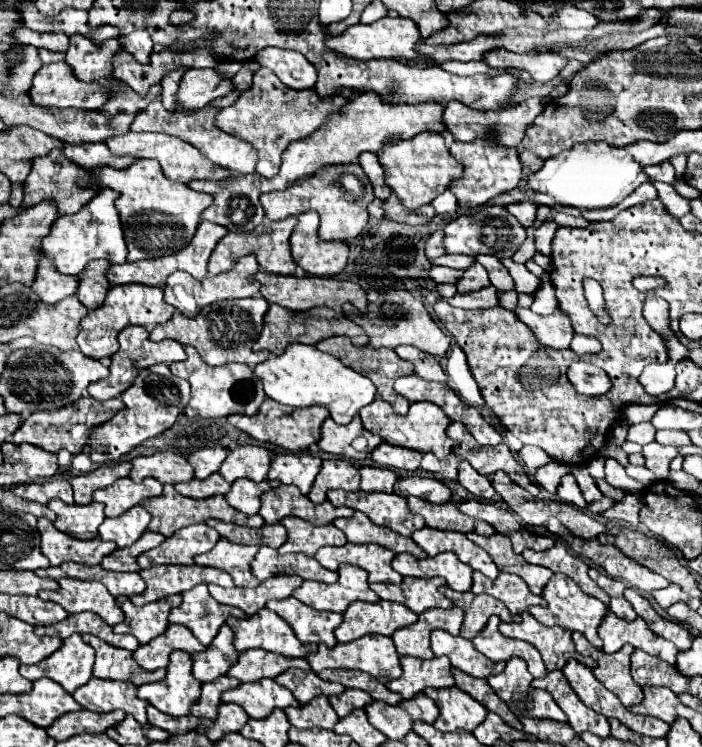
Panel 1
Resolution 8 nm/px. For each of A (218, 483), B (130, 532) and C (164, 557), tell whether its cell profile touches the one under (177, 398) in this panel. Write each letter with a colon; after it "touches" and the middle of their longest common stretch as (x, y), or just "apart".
A: apart
B: apart
C: apart

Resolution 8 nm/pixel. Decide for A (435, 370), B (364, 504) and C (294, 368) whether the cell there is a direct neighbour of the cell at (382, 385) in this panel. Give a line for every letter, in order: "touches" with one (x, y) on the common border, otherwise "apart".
A: touches (405, 359)
B: apart
C: touches (348, 366)

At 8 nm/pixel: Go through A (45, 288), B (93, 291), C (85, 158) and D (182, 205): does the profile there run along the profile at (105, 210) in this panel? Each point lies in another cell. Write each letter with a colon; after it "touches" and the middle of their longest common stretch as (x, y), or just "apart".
A: touches (57, 270)
B: touches (93, 260)
C: apart
D: touches (118, 218)

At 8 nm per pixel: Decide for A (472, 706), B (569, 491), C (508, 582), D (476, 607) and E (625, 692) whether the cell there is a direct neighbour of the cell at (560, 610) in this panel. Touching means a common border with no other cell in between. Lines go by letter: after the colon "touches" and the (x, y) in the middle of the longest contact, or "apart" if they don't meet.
A: apart
B: apart
C: touches (538, 605)
D: apart
E: touches (587, 639)

